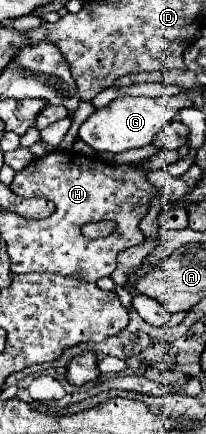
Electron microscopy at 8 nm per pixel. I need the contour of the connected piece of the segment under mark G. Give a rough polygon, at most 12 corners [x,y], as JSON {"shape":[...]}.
{"shape":[[118,96],[80,126],[98,152],[142,148],[190,106]]}

